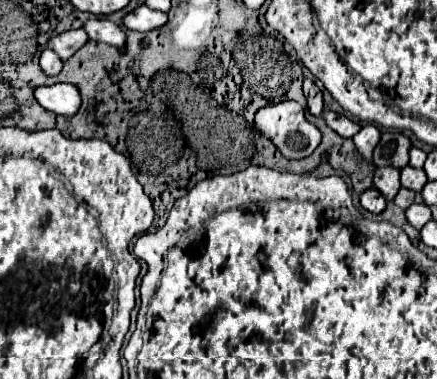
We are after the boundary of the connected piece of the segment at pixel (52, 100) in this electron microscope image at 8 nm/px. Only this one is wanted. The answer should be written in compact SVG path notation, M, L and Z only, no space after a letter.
M52 84L34 88L34 98L42 108L62 116L76 114L80 106L80 92L72 84Z

